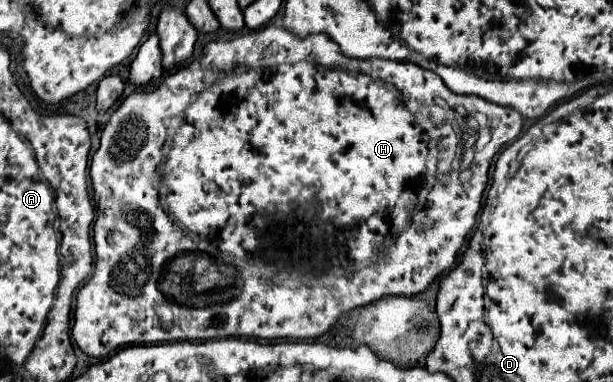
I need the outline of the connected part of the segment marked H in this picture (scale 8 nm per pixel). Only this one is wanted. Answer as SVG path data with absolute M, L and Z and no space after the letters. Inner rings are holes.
M267 24L267 26L263 26L263 28L259 28L259 30L247 30L247 32L225 32L225 34L221 34L221 36L219 36L219 38L215 38L215 40L213 40L213 42L209 42L209 44L207 44L207 46L205 46L205 48L203 48L203 50L201 50L201 54L199 54L199 58L195 58L195 60L193 60L193 62L191 62L191 64L185 64L185 66L181 66L181 68L179 68L179 70L175 70L175 72L173 72L173 74L169 74L169 76L165 76L165 78L163 78L163 80L161 80L161 82L159 82L159 84L157 84L157 88L155 88L155 90L151 90L151 88L141 88L141 90L135 90L135 92L133 92L133 94L129 94L129 96L127 96L127 98L125 98L125 100L123 100L123 102L121 102L121 106L119 106L119 108L117 108L117 110L115 110L115 112L113 112L113 116L111 116L111 118L109 118L109 122L107 122L107 124L105 124L105 128L103 128L103 134L101 134L101 146L99 146L99 150L97 150L97 152L95 152L95 156L93 156L93 162L91 162L91 182L93 182L93 192L95 192L95 204L97 204L97 220L95 220L95 238L93 238L93 240L95 240L95 254L97 254L97 260L95 260L95 272L93 272L93 276L91 276L91 278L89 278L89 284L87 284L87 282L85 282L85 286L83 286L83 288L81 288L81 290L79 290L79 294L77 294L77 308L75 308L75 322L73 322L73 330L71 330L71 336L73 336L73 340L75 340L75 344L77 344L77 346L79 346L79 348L81 348L81 350L83 350L83 352L85 352L85 354L87 354L87 356L93 356L93 358L107 358L107 356L109 356L109 354L113 354L113 352L115 352L115 350L119 350L119 348L123 348L123 346L133 346L133 342L135 342L135 344L147 344L147 342L177 342L177 340L215 340L215 338L227 338L227 336L253 336L253 338L271 338L271 340L273 340L273 338L297 338L297 340L299 340L299 338L317 338L317 336L321 336L321 334L325 334L325 332L329 332L329 330L331 330L331 328L333 328L333 326L335 326L335 324L337 324L337 320L339 320L339 316L341 316L341 314L347 314L347 312L351 312L351 310L355 310L355 308L359 308L359 306L365 306L365 304L369 304L369 302L375 302L375 300L377 300L377 298L383 298L383 296L391 296L391 294L401 294L401 296L415 296L415 294L419 294L419 292L425 292L425 290L427 290L427 288L429 288L429 284L431 284L431 282L433 282L433 280L435 280L435 278L437 278L437 276L441 276L441 274L443 274L443 272L445 272L445 270L449 270L449 268L451 268L451 266L453 266L453 264L455 264L455 258L457 258L457 254L459 254L459 250L461 250L461 246L463 246L463 242L465 242L465 238L467 238L467 234L469 234L469 232L471 232L471 228L473 228L473 226L475 226L475 216L477 216L477 212L479 212L479 208L481 208L481 196L483 196L483 190L485 190L485 186L487 186L487 174L489 174L489 164L491 164L491 160L493 160L493 156L495 156L495 154L497 154L497 152L499 152L499 150L501 150L501 148L503 148L503 146L505 146L505 144L509 144L509 142L513 142L513 140L515 140L515 138L517 138L517 136L519 136L519 134L521 134L521 128L523 128L523 116L521 116L521 114L519 114L519 112L517 112L517 110L513 110L513 108L509 108L509 106L497 106L497 104L491 104L491 102L487 102L487 100L483 100L483 98L477 98L477 96L469 96L469 94L455 94L455 92L451 92L451 90L449 90L449 88L447 88L447 86L445 86L445 84L443 84L443 80L441 80L441 78L439 78L439 76L437 76L437 74L435 74L435 72L431 72L431 70L425 70L425 68L421 68L421 66L417 66L417 64L407 64L407 62L389 62L389 60L381 60L381 58L371 58L371 60L355 60L355 58L347 58L347 56L343 56L343 54L341 54L341 52L339 52L339 46L337 46L337 44L335 44L335 42L333 42L333 40L331 40L331 38L329 38L329 36L327 36L327 34L311 34L311 36L305 36L305 38L299 38L299 36L295 36L295 34L293 34L293 32L289 32L289 30L285 30L285 28L283 28L283 26L275 26L275 24ZM275 44L283 44L283 52L273 52L273 50L275 50ZM407 92L409 92L409 94L433 94L433 96L435 96L435 94L437 94L437 96L439 96L439 98L445 98L445 100L447 100L447 104L449 104L449 106L451 106L451 108L453 108L453 106L457 106L457 104L459 104L459 106L463 106L463 108L465 108L465 110L467 110L467 112L469 112L469 114L473 114L473 112L481 112L481 114L485 114L485 116L487 116L487 118L489 118L489 126L491 126L491 140L489 140L489 150L485 150L485 154L481 154L481 150L479 150L479 152L477 152L477 154L475 154L475 164L471 164L471 170L473 170L473 176L471 176L471 180L469 180L469 181L466 181L466 182L461 182L461 181L460 181L460 180L459 180L459 178L458 178L458 176L457 176L457 178L455 178L455 176L447 176L447 178L446 178L446 180L445 180L445 181L444 181L444 182L443 182L443 183L442 183L442 184L443 184L443 187L444 187L444 190L441 190L441 188L439 188L439 186L435 186L435 188L433 188L433 192L431 192L431 191L430 191L430 192L429 192L429 194L428 194L428 196L427 196L427 206L425 206L425 208L423 208L423 210L421 210L421 208L419 208L419 202L417 202L417 188L421 188L421 184L423 184L423 174L425 174L425 164L427 164L427 154L429 154L429 150L427 150L427 140L429 140L429 134L427 134L427 132L425 132L425 130L423 130L423 128L421 128L421 126L419 126L419 124L417 124L417 120L415 120L415 118L413 118L413 112L411 112L411 110L409 110L409 108L407 108L407 106L405 106L405 104L403 104L403 102L401 102L401 94L407 94ZM175 114L183 114L183 120L185 120L185 124L183 124L183 126L181 126L181 128L177 128L177 132L175 132L175 136L173 136L173 144L171 144L171 148L169 148L169 150L167 150L167 154L165 154L165 156L163 156L163 154L161 154L161 148L163 148L163 142L165 142L165 130L163 130L163 128L165 128L165 126L163 126L163 118L171 118L171 116L175 116ZM159 178L163 178L163 186L165 186L165 202L163 202L163 204L161 204L161 200L159 200L159 184L161 184L161 180L159 180ZM173 220L177 220L177 222L179 222L179 224L181 224L181 226L183 226L183 228L185 228L185 230L179 230L179 228L177 228L177 224L175 224L175 222L173 222ZM207 254L209 254L209 256L213 256L213 258L217 258L217 260L219 260L219 262L225 262L225 264L231 264L231 266L237 266L237 268L239 268L239 270L243 270L243 268L249 268L249 270L261 270L261 279L260 279L260 278L257 278L257 277L254 277L254 276L253 276L253 275L252 275L252 274L247 274L247 276L248 276L248 277L246 277L246 278L245 278L245 280L244 280L244 281L245 281L245 282L244 282L244 284L243 284L243 280L241 280L241 276L239 276L239 274L235 274L235 278L229 278L229 276L225 276L225 274L221 274L221 272L219 272L219 270L217 270L217 266L215 266L215 264L213 264L213 262L211 262L211 258L209 258L209 256L207 256ZM167 260L171 260L171 262L169 262L169 264L167 264L167 266L165 266L165 274L163 274L163 280L161 280L161 292L163 292L163 294L165 294L165 296L167 296L167 300L169 300L169 302L175 302L175 304L181 304L181 306L191 306L191 308L187 308L187 310L179 310L179 308L177 308L177 310L159 310L159 306L163 306L163 304L167 304L167 300L165 300L165 296L163 296L163 294L161 294L161 292L159 292L159 288L157 288L157 280L159 280L159 276L161 276L161 270L163 270L163 264L165 264L165 262L167 262ZM263 269L273 269L273 270L275 270L275 272L272 272L272 273L271 273L271 272L266 272L266 278L263 278L263 277L262 277L262 270L263 270ZM269 286L271 286L271 296L267 296L267 298L263 298L263 312L197 312L197 308L203 308L203 306L211 306L211 304L219 304L219 302L229 302L229 300L235 300L235 298L239 298L239 296L241 296L241 299L246 299L246 300L247 300L247 301L246 301L246 302L247 302L247 304L249 304L249 306L253 306L253 302L257 302L257 298L261 298L261 290L265 290L265 288L269 288Z

